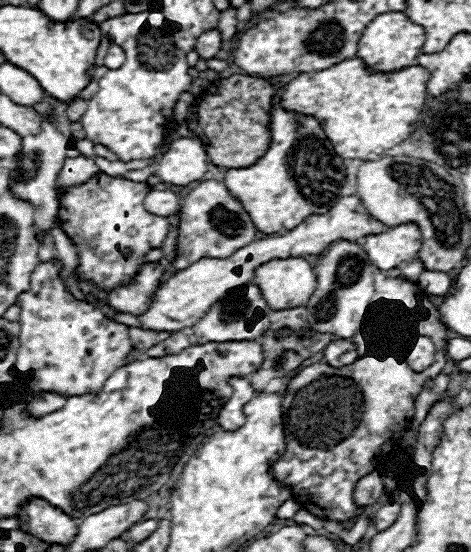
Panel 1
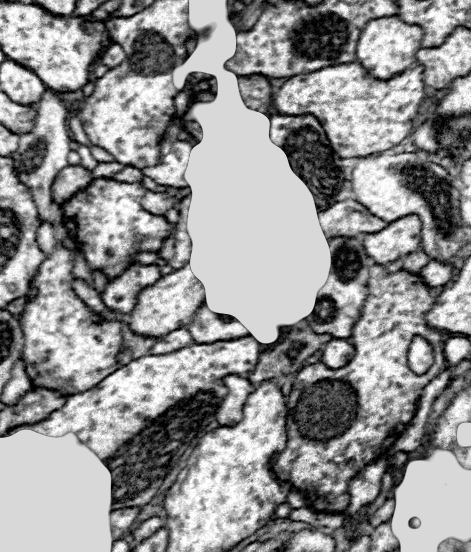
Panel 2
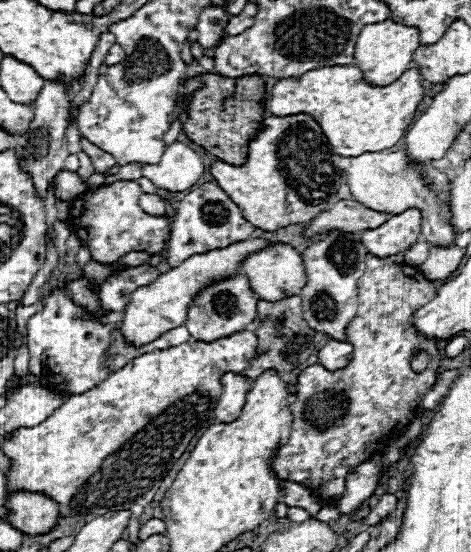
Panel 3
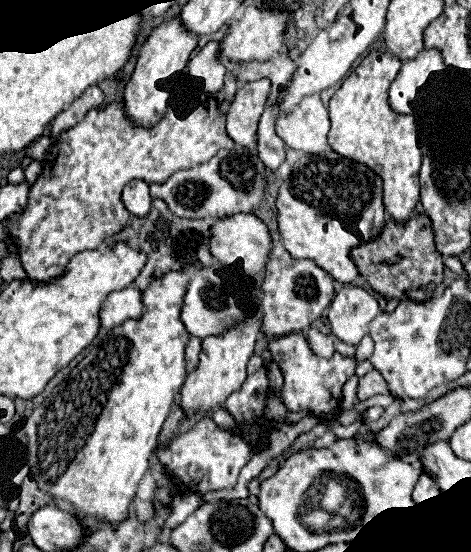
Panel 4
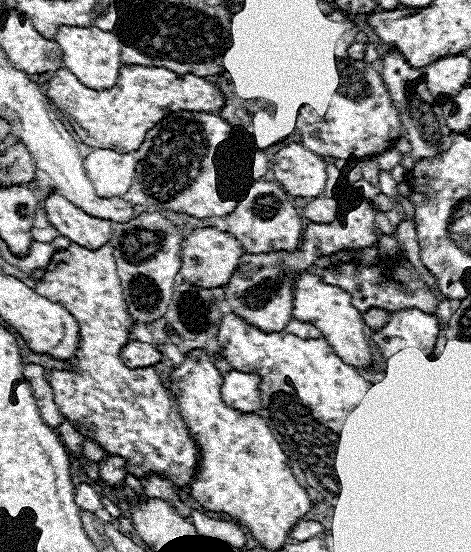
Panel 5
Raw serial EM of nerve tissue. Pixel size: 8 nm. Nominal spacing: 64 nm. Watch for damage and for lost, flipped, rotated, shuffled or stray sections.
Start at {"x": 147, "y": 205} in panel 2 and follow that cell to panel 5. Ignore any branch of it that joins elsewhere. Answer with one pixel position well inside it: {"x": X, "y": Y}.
{"x": 323, "y": 210}

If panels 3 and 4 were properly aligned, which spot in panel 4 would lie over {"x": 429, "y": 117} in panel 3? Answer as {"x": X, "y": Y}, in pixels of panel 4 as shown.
{"x": 348, "y": 53}

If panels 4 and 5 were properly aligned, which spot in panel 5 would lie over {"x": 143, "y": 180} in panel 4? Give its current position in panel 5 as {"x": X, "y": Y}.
{"x": 121, "y": 345}

